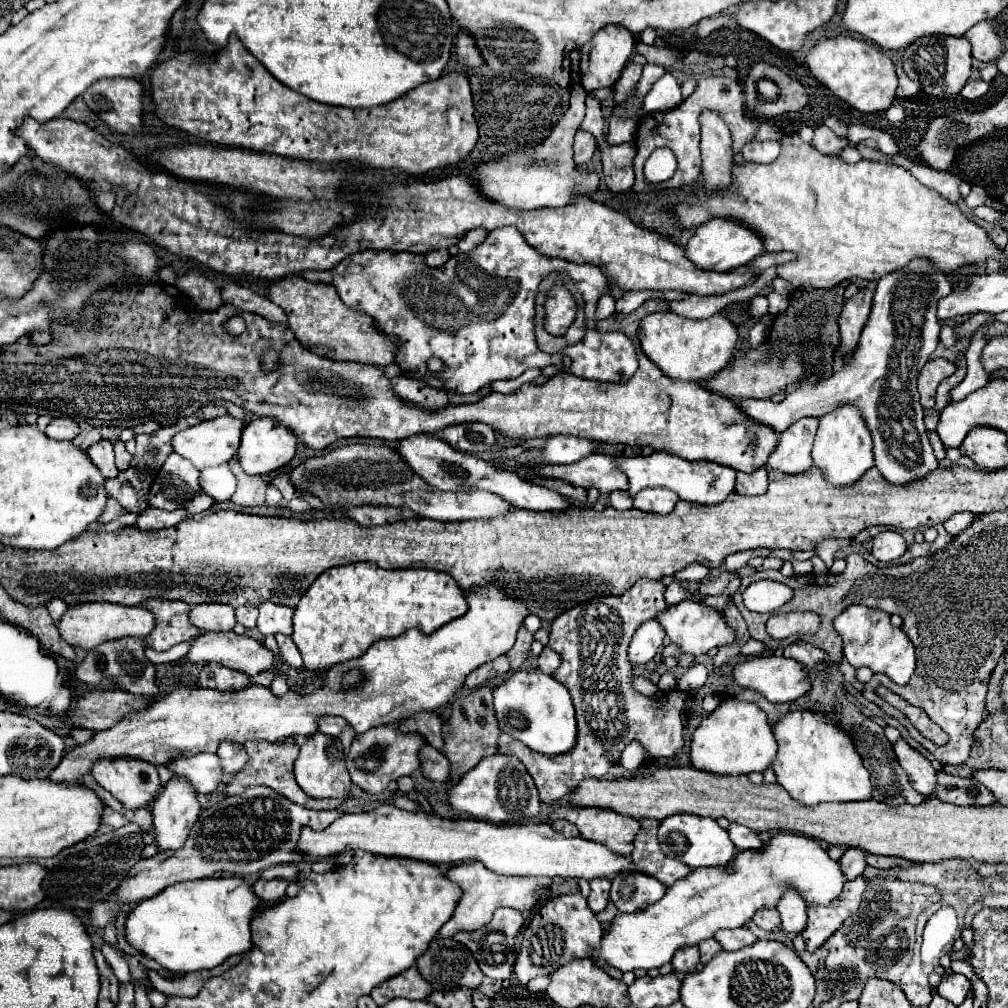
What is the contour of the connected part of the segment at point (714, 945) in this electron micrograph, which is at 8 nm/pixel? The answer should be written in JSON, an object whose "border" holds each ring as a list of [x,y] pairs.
{"border":[[[706,939],[706,941],[700,943],[698,947],[700,947],[700,963],[708,963],[708,961],[722,949],[716,939]]]}

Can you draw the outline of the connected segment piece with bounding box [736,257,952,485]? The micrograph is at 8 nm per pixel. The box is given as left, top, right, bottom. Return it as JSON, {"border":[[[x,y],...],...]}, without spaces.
{"border":[[[912,259],[906,267],[892,271],[878,281],[874,305],[850,365],[824,381],[788,391],[782,403],[772,403],[770,399],[744,399],[736,401],[736,405],[758,423],[782,433],[800,417],[822,417],[844,403],[852,403],[862,411],[868,423],[880,473],[896,485],[924,477],[938,467],[938,461],[926,437],[922,421],[924,407],[920,405],[916,383],[924,363],[938,347],[940,321],[936,317],[936,301],[944,297],[948,289],[952,289],[952,283],[938,267],[934,267],[934,263],[930,263],[930,259]]]}

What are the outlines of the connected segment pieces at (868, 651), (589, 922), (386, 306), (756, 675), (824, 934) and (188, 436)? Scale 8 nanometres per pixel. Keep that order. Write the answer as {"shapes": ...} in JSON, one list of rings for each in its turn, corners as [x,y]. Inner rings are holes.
{"shapes":[[[[850,605],[836,617],[834,627],[844,639],[844,657],[852,667],[870,667],[874,673],[888,675],[898,685],[908,683],[916,667],[914,645],[900,627],[890,623],[888,613],[866,605]]],[[[580,893],[558,895],[550,899],[538,909],[538,913],[534,913],[524,929],[522,945],[514,963],[514,975],[518,983],[526,985],[530,979],[538,975],[550,975],[552,971],[556,971],[556,967],[562,967],[572,959],[582,959],[590,955],[592,949],[600,947],[602,931],[602,923],[590,911],[586,899]]],[[[502,227],[488,231],[486,239],[474,247],[472,251],[458,251],[458,255],[450,257],[444,267],[428,267],[424,263],[424,255],[412,253],[392,253],[392,251],[364,251],[350,255],[338,267],[330,271],[306,271],[302,277],[308,281],[318,281],[326,285],[334,285],[344,305],[362,311],[374,319],[374,327],[382,331],[386,337],[398,337],[398,351],[394,355],[396,365],[402,369],[406,377],[418,379],[428,387],[442,389],[442,391],[458,391],[458,393],[476,393],[480,387],[490,385],[496,379],[514,379],[520,377],[526,369],[544,369],[552,365],[552,359],[562,361],[562,353],[542,353],[536,347],[534,339],[534,293],[542,277],[550,271],[564,269],[576,283],[586,303],[586,337],[566,347],[564,353],[572,357],[572,365],[576,363],[574,371],[568,371],[576,377],[594,379],[594,381],[620,381],[634,375],[638,369],[638,359],[632,341],[624,333],[600,333],[596,329],[596,303],[604,293],[610,293],[608,277],[602,273],[600,267],[590,263],[572,263],[560,257],[548,257],[538,253],[530,247],[516,227]],[[430,357],[438,357],[444,363],[440,371],[428,371],[426,361]]],[[[776,655],[750,657],[750,659],[742,661],[742,663],[738,663],[736,669],[734,669],[734,681],[740,687],[760,691],[772,703],[790,703],[790,701],[796,701],[796,699],[804,697],[812,689],[810,679],[808,679],[808,671],[798,661],[786,659],[786,657],[776,657]]],[[[858,877],[844,885],[840,899],[834,899],[828,905],[810,905],[808,907],[808,923],[802,929],[802,937],[806,941],[806,949],[816,951],[842,923],[846,917],[856,913],[862,893],[866,887],[866,879]]],[[[222,415],[222,417],[210,419],[210,421],[202,421],[198,425],[190,427],[190,429],[184,429],[184,431],[176,433],[172,445],[174,445],[174,451],[178,455],[182,455],[184,459],[192,461],[196,469],[216,467],[216,465],[228,463],[238,453],[242,429],[244,429],[244,421],[242,419],[236,419],[232,415]]]]}

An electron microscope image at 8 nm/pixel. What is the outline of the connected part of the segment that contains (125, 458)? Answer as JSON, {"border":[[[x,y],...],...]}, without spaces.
{"border":[[[122,441],[114,443],[114,453],[116,453],[116,467],[118,467],[118,471],[126,471],[130,467],[132,455],[126,451],[126,447],[124,447]]]}

